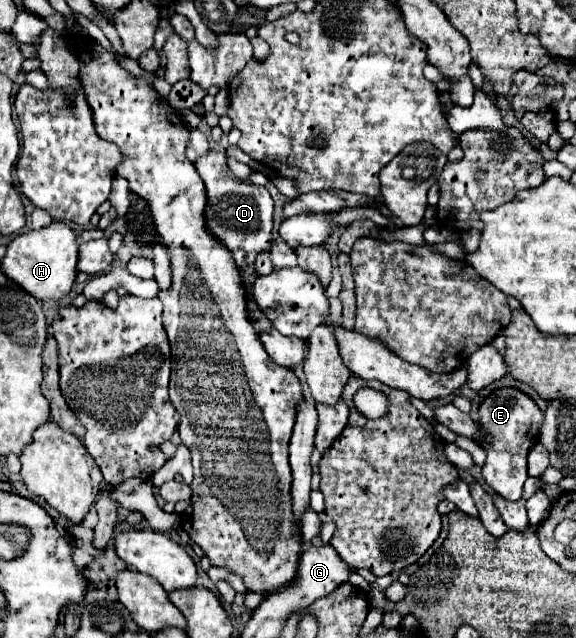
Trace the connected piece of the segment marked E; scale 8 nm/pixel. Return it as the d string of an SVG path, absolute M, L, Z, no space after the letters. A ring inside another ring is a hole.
M498 388L488 398L482 400L478 408L478 424L484 434L490 436L490 442L484 444L486 452L486 464L482 466L482 476L486 484L506 500L520 500L522 498L522 486L528 478L526 458L534 444L538 444L540 438L540 426L544 422L544 412L538 408L538 404L524 394L518 388Z

